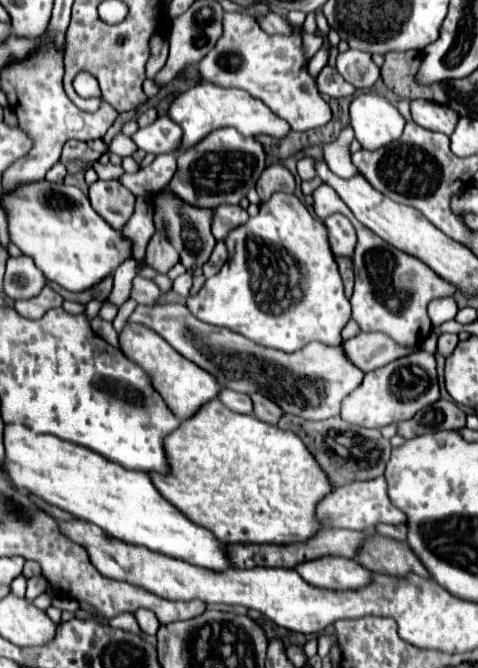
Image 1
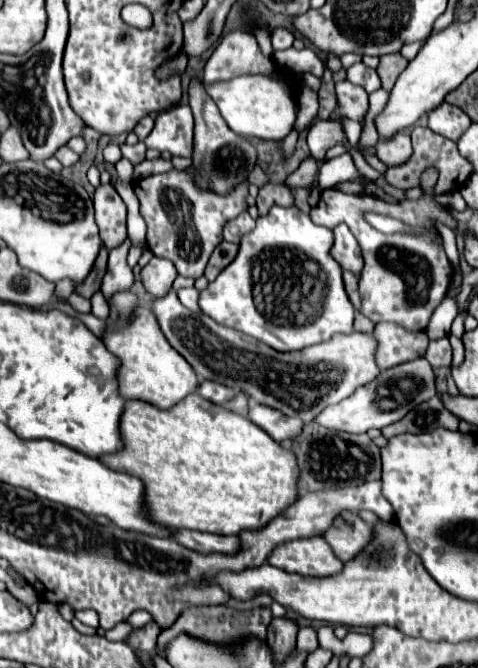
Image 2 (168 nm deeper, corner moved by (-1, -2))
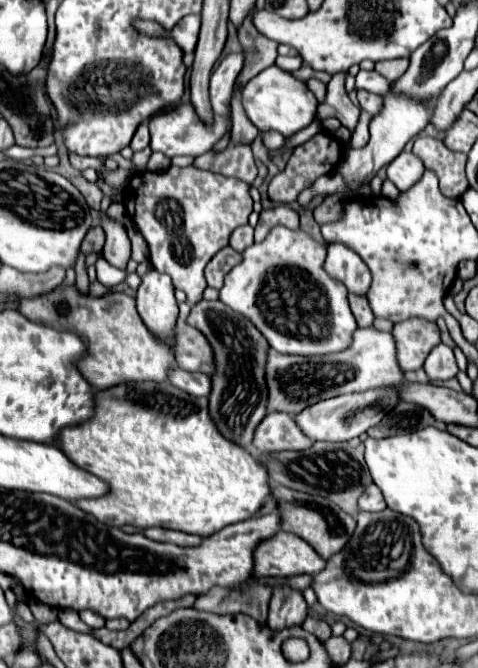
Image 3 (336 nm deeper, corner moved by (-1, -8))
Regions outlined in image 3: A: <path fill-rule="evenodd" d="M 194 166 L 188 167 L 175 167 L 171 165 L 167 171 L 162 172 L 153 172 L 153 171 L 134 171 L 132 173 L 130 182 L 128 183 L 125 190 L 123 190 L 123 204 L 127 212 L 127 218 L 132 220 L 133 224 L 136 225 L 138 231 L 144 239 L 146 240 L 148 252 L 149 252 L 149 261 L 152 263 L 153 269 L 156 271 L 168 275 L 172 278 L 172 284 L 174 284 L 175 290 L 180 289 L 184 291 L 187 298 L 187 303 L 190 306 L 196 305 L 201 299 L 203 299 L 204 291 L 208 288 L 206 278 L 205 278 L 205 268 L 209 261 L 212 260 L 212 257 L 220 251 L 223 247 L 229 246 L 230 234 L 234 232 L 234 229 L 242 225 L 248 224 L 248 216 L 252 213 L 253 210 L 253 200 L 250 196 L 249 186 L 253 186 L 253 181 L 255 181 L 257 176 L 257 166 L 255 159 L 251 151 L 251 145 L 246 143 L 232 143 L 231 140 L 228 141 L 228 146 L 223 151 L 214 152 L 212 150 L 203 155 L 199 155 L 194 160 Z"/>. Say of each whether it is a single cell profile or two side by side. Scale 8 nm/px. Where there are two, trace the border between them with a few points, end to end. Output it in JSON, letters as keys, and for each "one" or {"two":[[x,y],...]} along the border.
{"A":{"two":[[194,166],[239,178],[248,186]]}}

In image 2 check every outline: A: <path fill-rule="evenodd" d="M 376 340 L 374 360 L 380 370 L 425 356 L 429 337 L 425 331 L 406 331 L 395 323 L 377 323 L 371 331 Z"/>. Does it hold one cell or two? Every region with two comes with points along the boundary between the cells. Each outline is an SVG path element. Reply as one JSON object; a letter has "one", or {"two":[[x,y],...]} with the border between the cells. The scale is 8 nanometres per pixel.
{"A":"one"}

